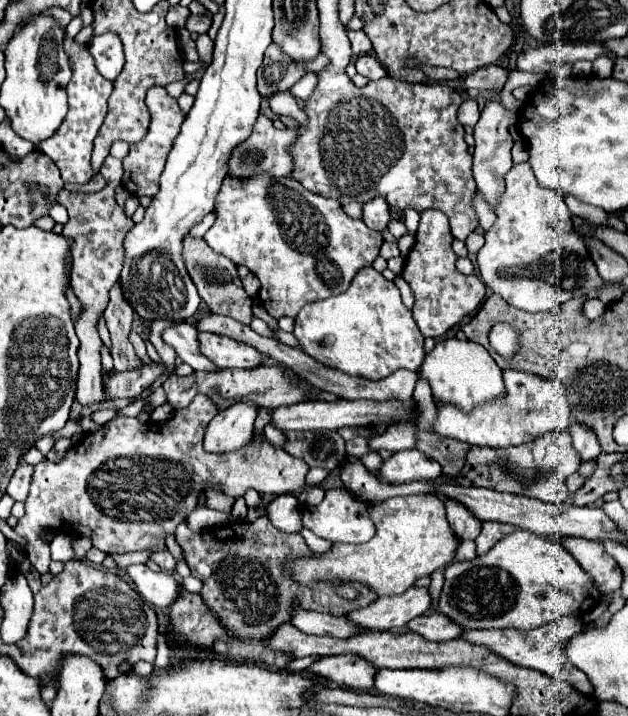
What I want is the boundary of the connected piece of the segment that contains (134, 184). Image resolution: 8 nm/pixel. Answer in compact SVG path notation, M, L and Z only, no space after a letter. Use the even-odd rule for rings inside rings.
M152 87L146 95L146 105L150 111L150 127L148 133L134 145L130 145L130 153L124 157L124 177L122 177L122 187L136 195L136 197L154 197L158 193L158 179L164 171L166 155L172 149L172 143L176 135L180 133L180 125L184 121L184 113L178 107L178 101L168 95L164 87Z

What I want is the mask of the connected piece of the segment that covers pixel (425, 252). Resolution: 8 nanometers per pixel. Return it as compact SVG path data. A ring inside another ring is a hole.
M424 211L420 217L420 227L416 231L416 243L406 257L406 267L402 271L404 281L414 293L414 319L424 337L442 337L450 327L458 325L464 315L470 315L484 299L486 287L478 277L466 277L456 271L456 253L452 251L452 233L448 227L448 217L440 211Z

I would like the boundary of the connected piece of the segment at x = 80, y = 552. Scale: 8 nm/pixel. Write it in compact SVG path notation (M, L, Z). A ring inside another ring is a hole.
M72 537L72 549L74 549L74 557L76 559L82 561L90 547L92 547L92 539L90 537Z

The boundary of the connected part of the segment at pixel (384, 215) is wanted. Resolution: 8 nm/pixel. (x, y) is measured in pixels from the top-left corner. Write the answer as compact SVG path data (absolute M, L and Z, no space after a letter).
M378 197L376 201L368 201L364 207L362 207L362 221L374 229L374 231L384 231L388 221L390 221L390 215L388 215L388 203Z

